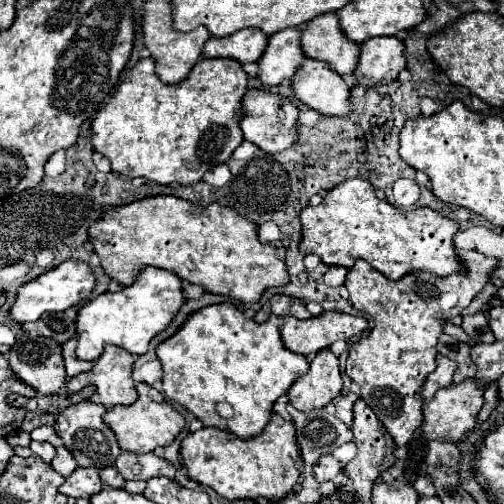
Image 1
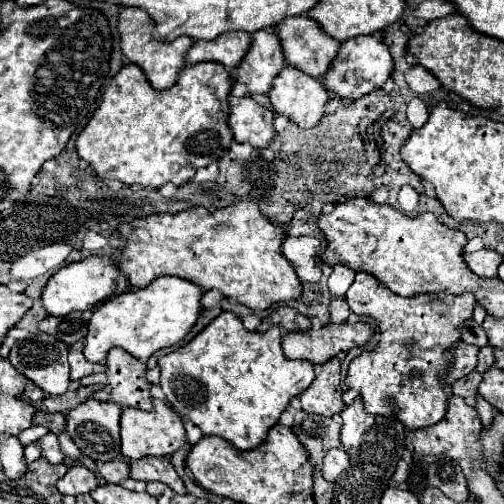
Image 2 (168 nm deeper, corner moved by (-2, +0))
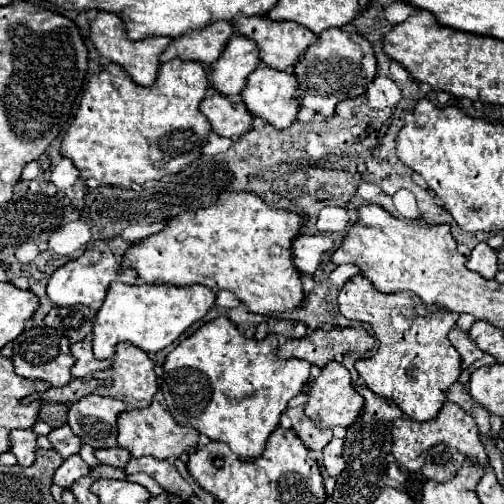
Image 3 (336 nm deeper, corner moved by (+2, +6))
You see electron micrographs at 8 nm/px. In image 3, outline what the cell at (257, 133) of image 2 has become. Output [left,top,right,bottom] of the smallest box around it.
[200,95,254,139]

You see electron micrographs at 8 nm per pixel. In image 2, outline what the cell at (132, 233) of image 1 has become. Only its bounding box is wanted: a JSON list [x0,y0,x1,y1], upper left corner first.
[120,201,302,311]

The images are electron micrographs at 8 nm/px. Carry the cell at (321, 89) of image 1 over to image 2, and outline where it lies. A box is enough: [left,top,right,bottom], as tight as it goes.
[268,65,330,129]

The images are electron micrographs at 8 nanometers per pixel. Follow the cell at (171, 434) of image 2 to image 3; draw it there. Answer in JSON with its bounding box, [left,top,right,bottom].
[118,399,198,459]

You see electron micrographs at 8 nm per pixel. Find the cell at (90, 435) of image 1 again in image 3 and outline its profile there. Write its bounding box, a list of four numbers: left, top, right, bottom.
[68,393,128,449]

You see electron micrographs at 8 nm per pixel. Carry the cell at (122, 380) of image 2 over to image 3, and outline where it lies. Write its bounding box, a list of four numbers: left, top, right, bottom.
[92,343,158,409]

